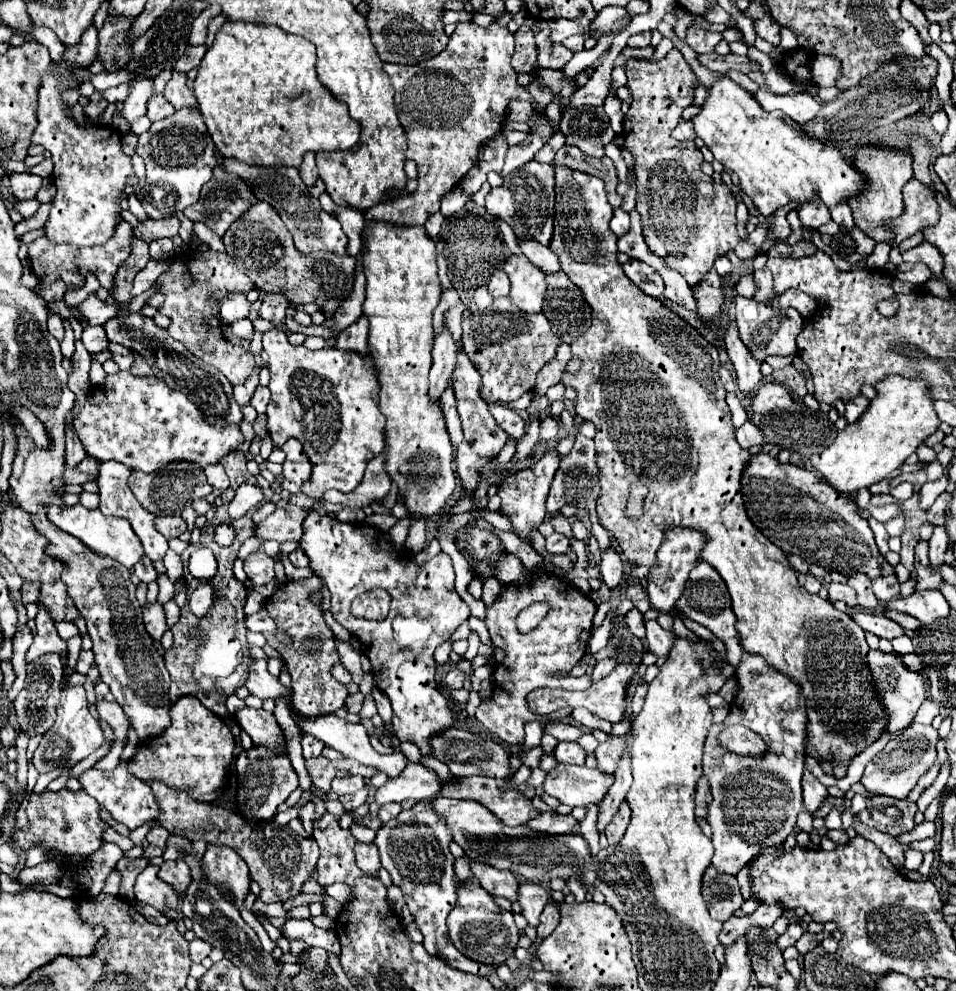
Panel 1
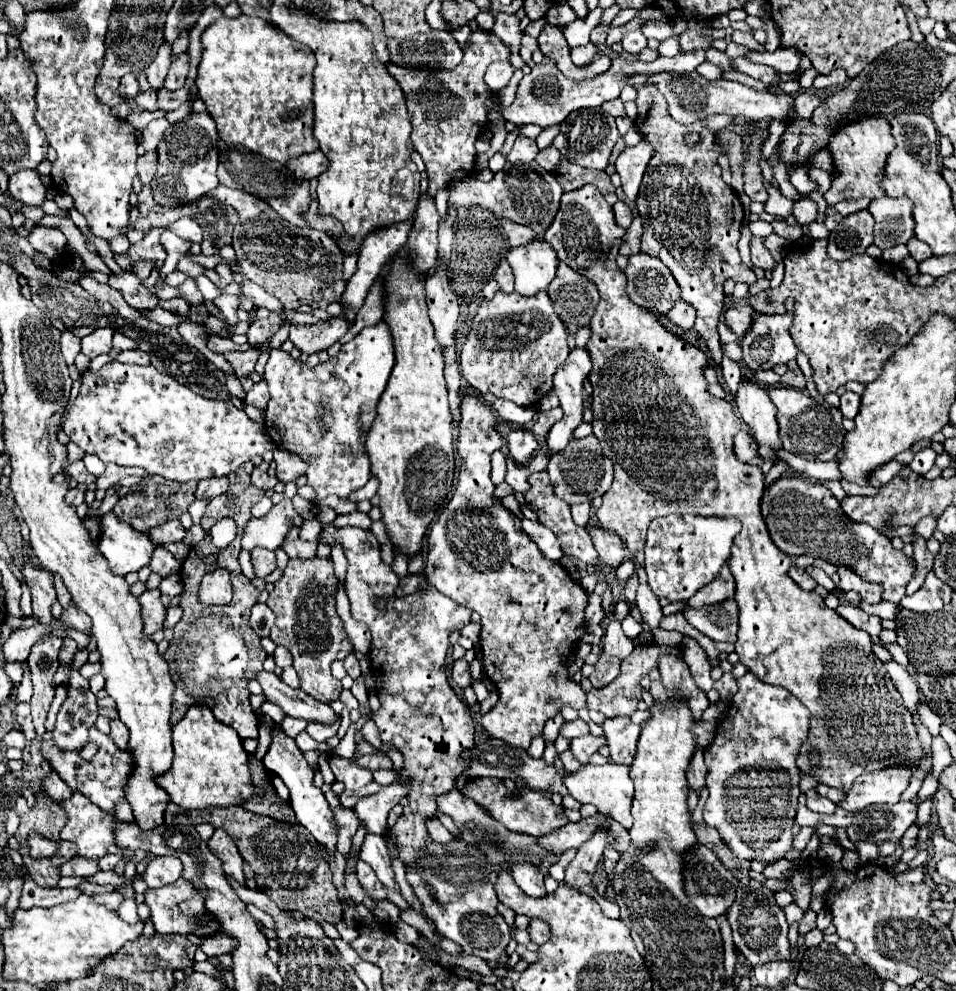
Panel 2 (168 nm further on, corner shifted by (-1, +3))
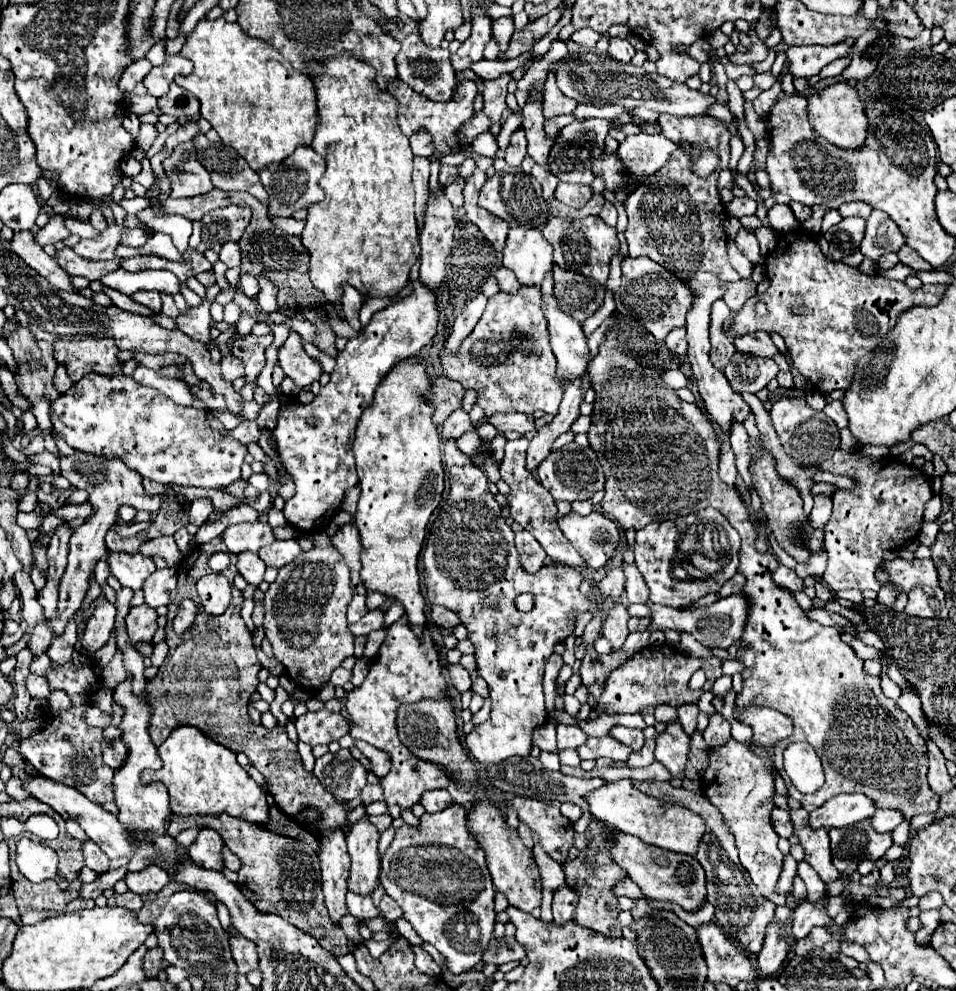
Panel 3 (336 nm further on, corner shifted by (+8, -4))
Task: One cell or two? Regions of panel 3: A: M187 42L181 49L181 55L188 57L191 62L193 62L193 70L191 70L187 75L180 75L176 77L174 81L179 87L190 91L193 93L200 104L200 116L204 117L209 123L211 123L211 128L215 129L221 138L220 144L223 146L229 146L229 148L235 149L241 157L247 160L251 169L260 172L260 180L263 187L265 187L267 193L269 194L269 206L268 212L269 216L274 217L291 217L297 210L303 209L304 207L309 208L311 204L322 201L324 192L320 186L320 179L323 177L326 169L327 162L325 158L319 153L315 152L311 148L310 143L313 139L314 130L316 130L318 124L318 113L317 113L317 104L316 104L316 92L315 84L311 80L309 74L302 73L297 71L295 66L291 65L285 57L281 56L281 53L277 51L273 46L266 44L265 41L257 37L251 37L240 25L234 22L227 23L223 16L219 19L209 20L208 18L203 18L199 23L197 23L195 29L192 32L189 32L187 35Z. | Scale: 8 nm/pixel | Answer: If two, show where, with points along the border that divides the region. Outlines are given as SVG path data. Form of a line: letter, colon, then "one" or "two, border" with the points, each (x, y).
A: two, border (309, 146), (298, 146), (285, 158), (269, 164), (260, 172)

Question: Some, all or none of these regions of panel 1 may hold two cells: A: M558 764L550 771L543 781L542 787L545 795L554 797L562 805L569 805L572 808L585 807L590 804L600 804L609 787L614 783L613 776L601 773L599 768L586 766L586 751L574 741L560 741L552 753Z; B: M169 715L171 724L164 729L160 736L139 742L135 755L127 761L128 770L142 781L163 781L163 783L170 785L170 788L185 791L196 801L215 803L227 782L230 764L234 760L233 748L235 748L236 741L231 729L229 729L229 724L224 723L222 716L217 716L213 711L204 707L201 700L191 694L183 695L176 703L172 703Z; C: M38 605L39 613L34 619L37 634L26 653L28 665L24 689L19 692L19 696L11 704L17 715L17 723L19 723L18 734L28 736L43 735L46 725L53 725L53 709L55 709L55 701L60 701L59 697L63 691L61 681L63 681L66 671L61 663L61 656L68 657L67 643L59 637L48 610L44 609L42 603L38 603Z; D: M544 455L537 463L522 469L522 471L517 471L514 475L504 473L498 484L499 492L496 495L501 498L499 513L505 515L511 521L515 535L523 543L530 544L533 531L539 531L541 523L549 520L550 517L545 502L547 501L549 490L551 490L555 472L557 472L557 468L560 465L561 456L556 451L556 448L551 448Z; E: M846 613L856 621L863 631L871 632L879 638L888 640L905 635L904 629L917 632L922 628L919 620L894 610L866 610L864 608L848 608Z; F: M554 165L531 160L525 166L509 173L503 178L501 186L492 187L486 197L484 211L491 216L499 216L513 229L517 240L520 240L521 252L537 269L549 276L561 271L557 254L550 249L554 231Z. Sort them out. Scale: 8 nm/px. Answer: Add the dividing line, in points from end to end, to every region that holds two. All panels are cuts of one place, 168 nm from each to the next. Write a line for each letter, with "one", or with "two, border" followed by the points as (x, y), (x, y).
A: two, border (558, 763), (572, 763), (585, 764)
B: one
C: two, border (60, 656), (55, 652), (48, 652), (28, 663)
D: one
E: two, border (881, 610), (883, 614), (894, 620), (903, 629)
F: two, border (520, 240), (534, 239), (549, 246)

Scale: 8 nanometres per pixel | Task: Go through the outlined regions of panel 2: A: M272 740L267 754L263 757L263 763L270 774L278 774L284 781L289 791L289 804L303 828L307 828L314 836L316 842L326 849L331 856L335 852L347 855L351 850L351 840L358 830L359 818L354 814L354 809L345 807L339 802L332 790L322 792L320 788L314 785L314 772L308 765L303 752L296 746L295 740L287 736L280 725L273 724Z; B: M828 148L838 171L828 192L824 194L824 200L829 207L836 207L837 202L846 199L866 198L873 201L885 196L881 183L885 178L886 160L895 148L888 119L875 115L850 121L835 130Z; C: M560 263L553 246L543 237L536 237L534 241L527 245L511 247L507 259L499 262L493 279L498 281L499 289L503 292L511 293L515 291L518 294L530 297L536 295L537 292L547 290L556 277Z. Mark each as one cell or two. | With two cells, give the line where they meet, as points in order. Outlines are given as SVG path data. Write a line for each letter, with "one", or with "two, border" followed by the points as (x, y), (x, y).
A: two, border (325, 793), (323, 796), (333, 812), (334, 822), (338, 827), (337, 849)
B: one
C: two, border (507, 259), (514, 276), (515, 290)

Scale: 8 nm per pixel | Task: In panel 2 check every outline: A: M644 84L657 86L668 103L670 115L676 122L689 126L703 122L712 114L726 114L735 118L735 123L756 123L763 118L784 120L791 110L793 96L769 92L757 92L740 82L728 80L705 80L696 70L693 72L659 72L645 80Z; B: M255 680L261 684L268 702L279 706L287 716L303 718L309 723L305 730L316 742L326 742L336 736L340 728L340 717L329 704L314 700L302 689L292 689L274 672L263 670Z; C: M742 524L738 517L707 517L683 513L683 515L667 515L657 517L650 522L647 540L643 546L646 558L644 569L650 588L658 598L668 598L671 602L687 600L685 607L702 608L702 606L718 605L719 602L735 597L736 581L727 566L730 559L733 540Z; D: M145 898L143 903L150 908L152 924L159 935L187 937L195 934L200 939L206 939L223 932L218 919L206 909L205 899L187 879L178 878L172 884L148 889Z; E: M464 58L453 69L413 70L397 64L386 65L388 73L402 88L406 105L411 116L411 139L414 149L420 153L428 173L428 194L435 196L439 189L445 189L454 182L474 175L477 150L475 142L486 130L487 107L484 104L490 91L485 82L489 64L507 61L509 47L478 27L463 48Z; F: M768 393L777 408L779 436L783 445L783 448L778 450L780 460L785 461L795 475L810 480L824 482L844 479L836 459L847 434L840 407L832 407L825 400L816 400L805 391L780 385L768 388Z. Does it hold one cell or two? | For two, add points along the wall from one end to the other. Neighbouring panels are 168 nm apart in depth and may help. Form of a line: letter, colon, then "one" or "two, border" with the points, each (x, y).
A: one
B: two, border (338, 717), (328, 724), (322, 724), (319, 721), (308, 722)
C: two, border (726, 565), (719, 570), (719, 573), (712, 581), (703, 585), (687, 601)
D: one
E: one
F: two, border (783, 449), (810, 460), (820, 459), (827, 461), (835, 459)

